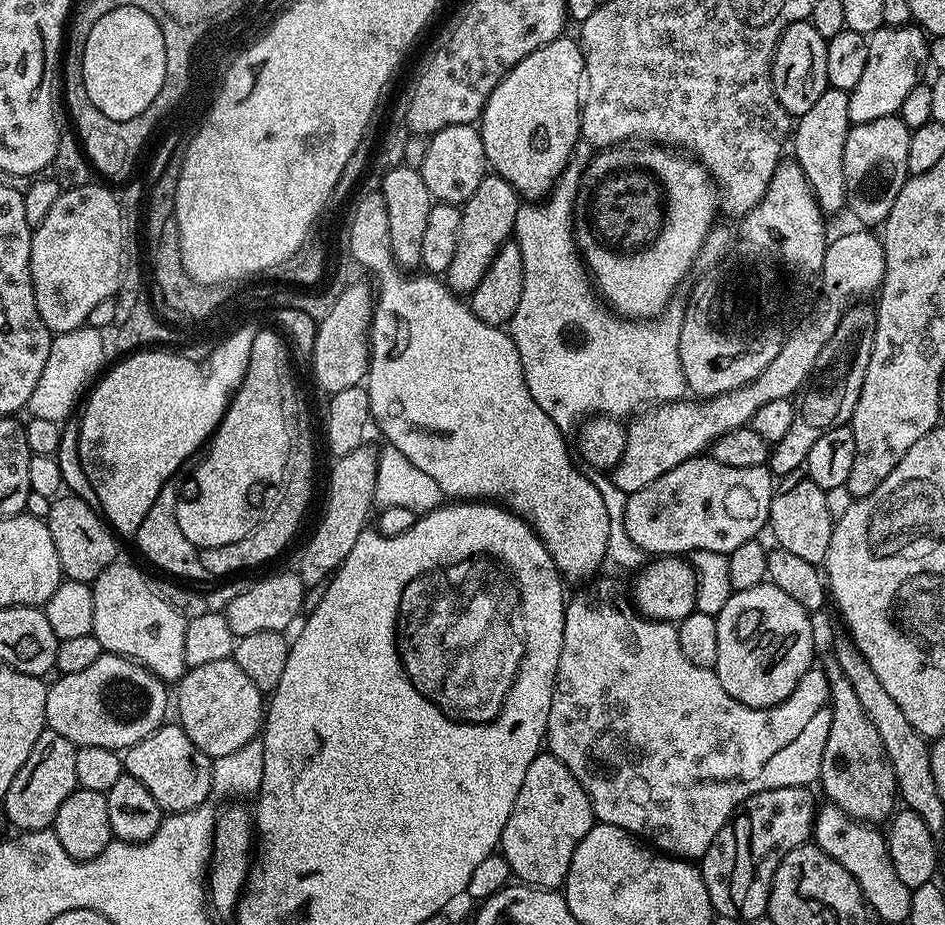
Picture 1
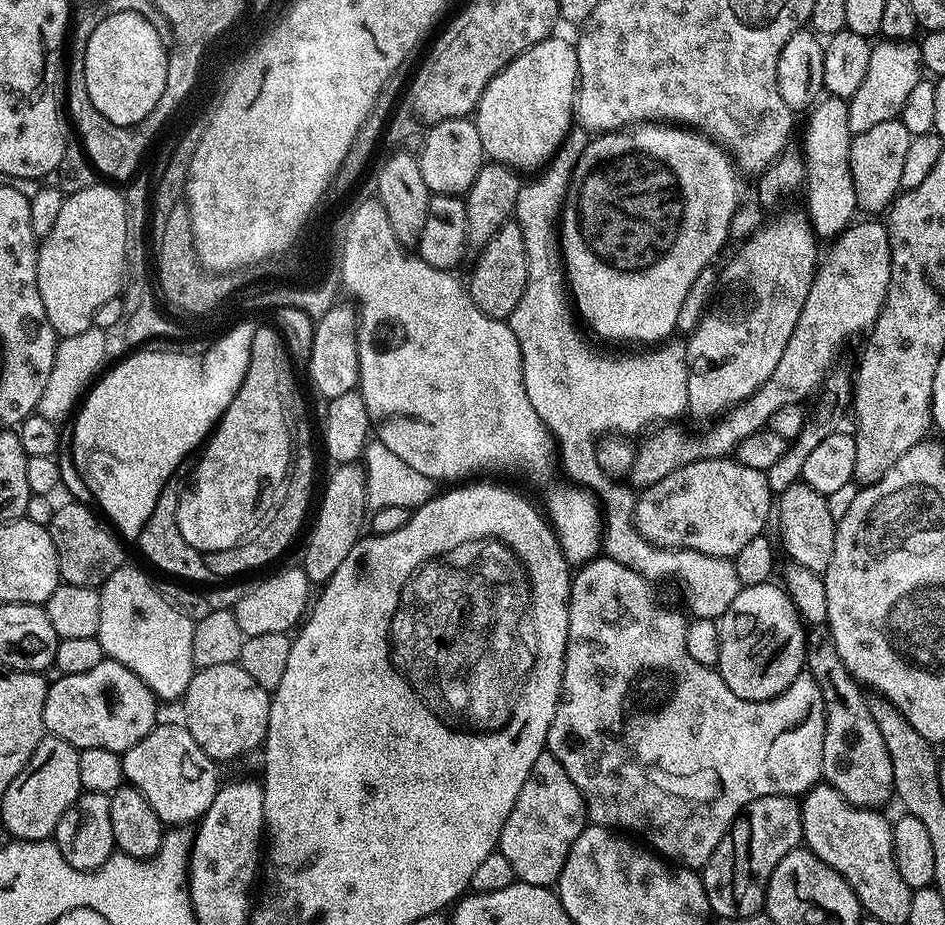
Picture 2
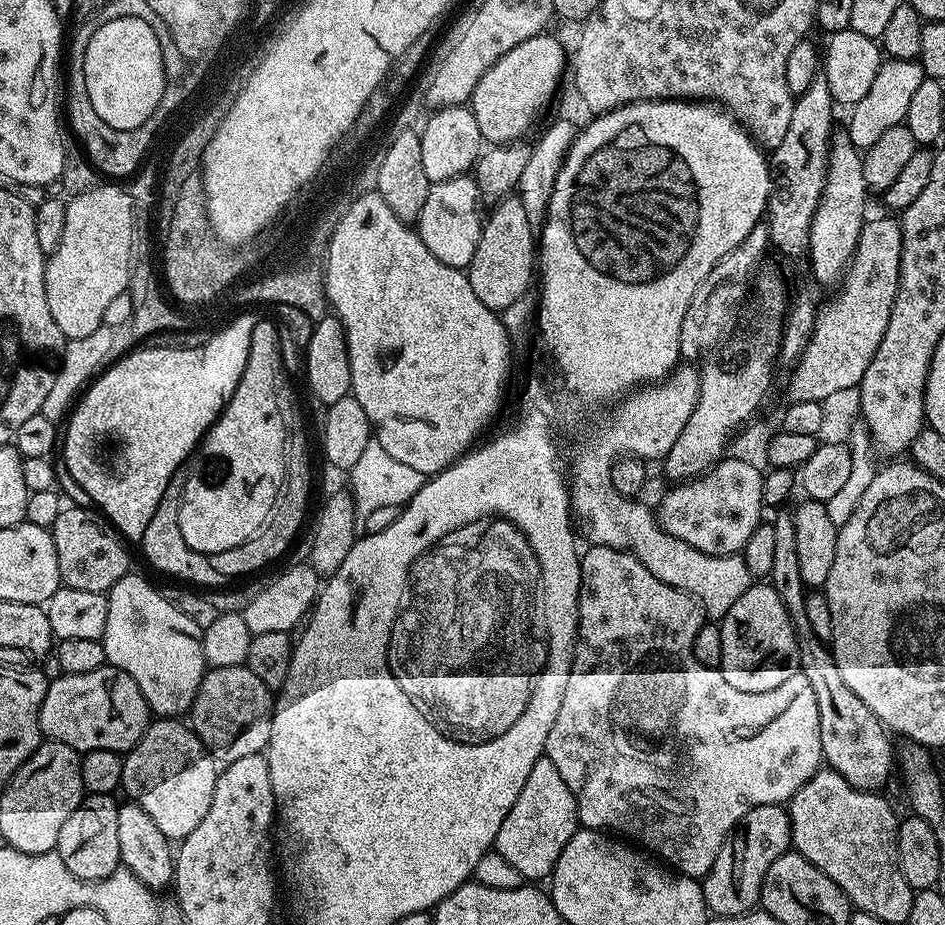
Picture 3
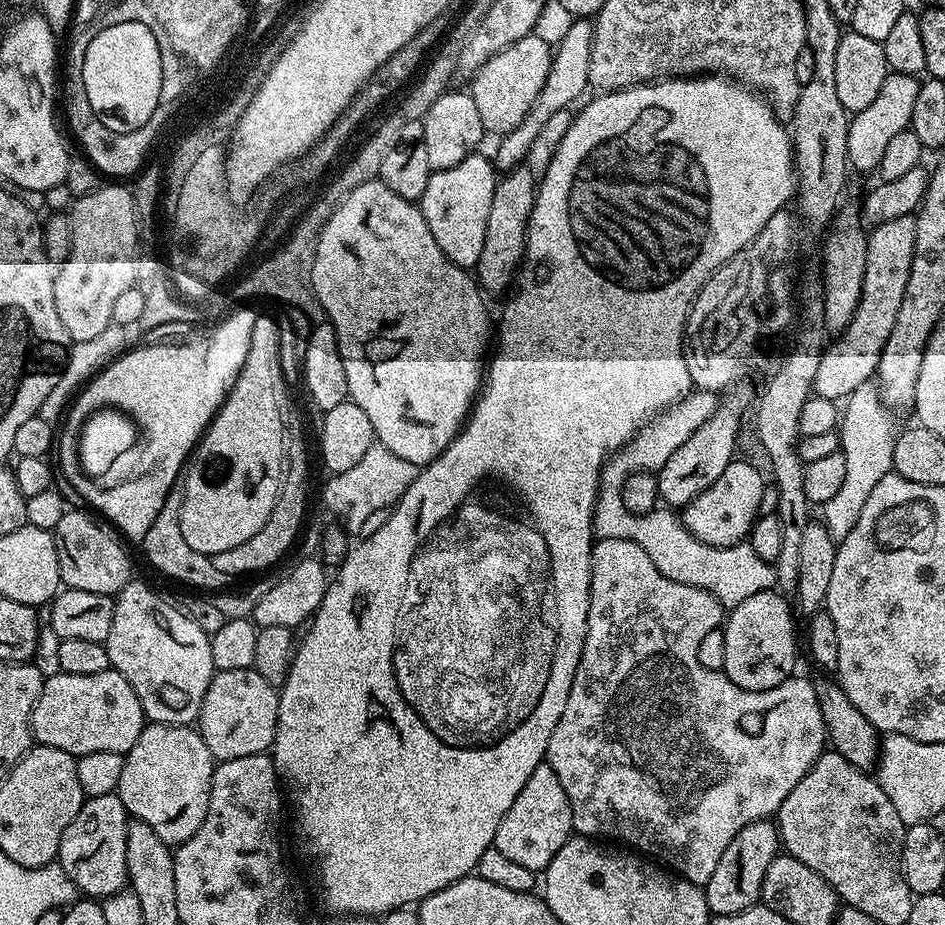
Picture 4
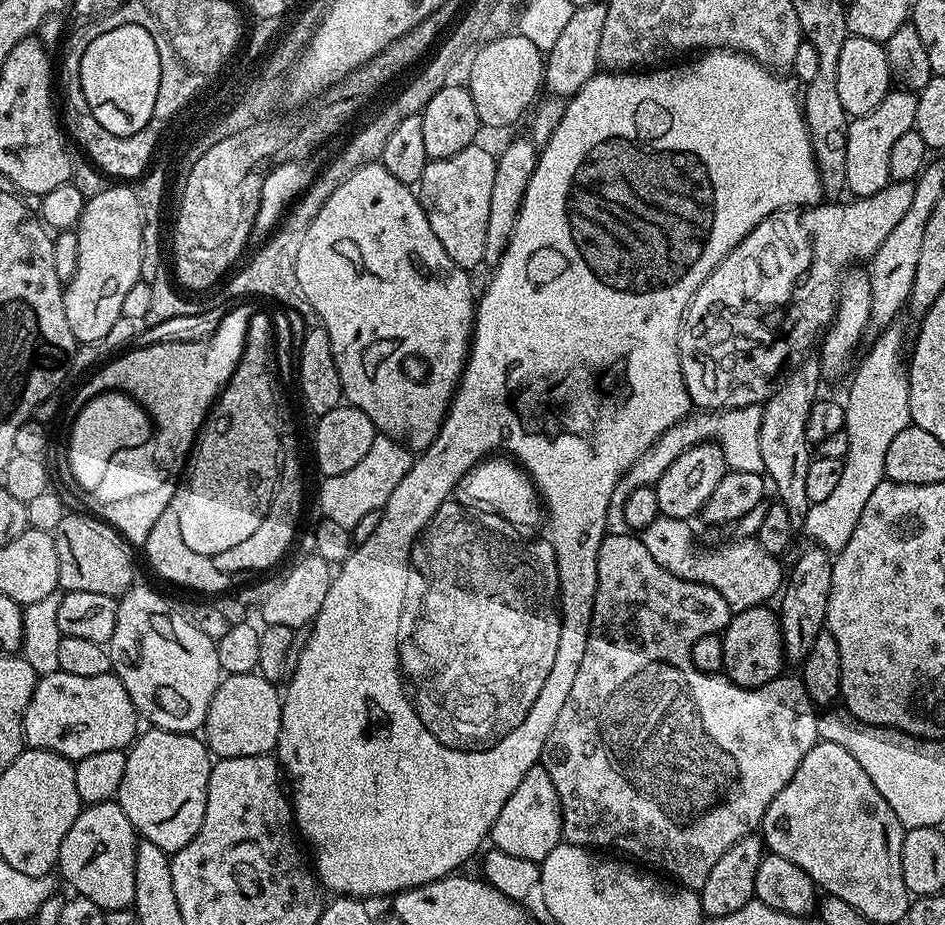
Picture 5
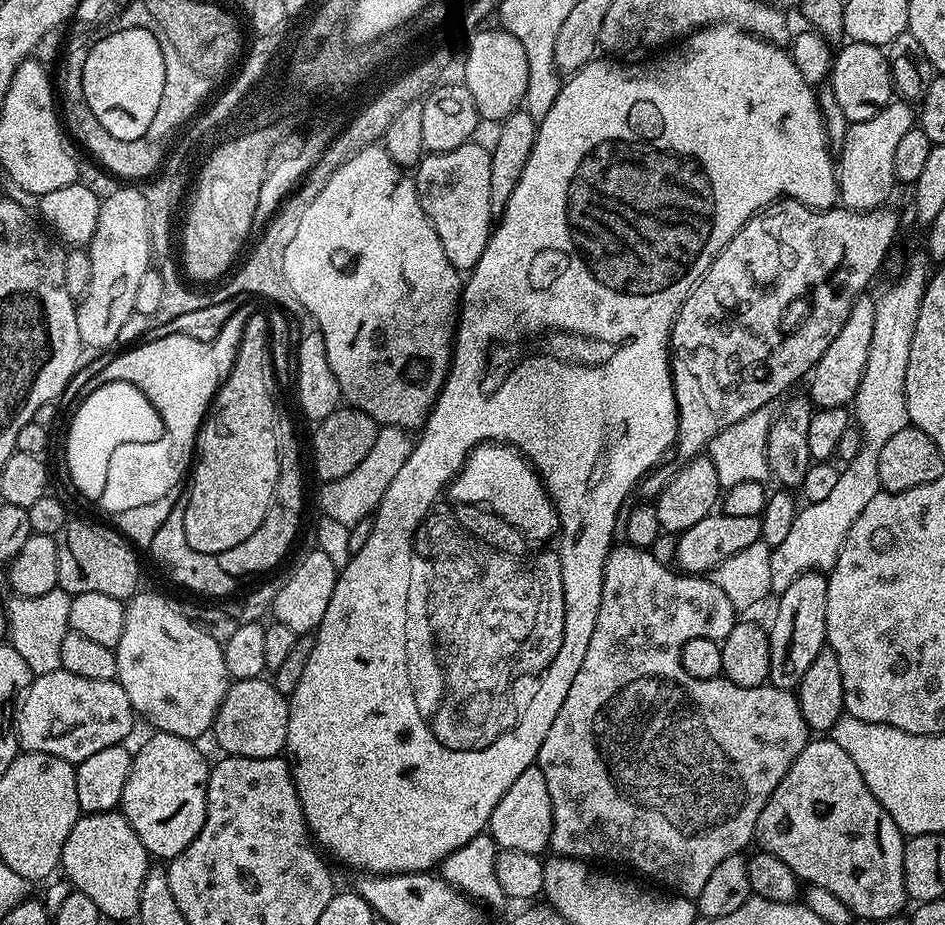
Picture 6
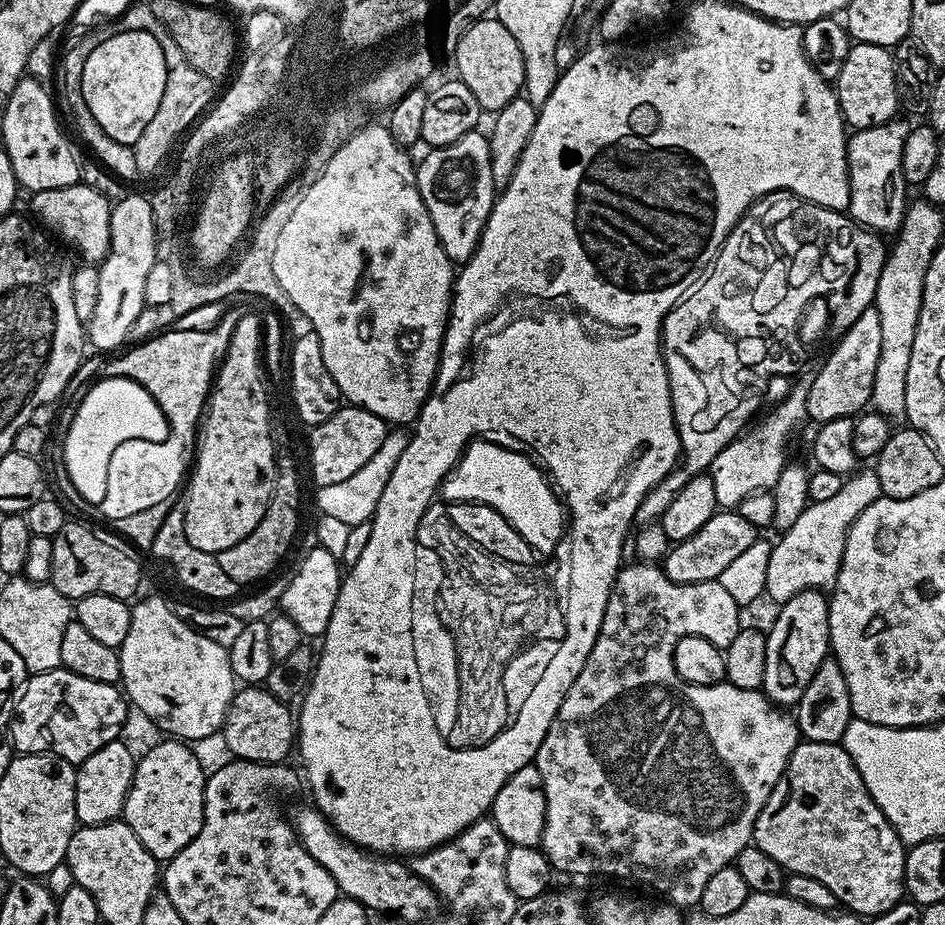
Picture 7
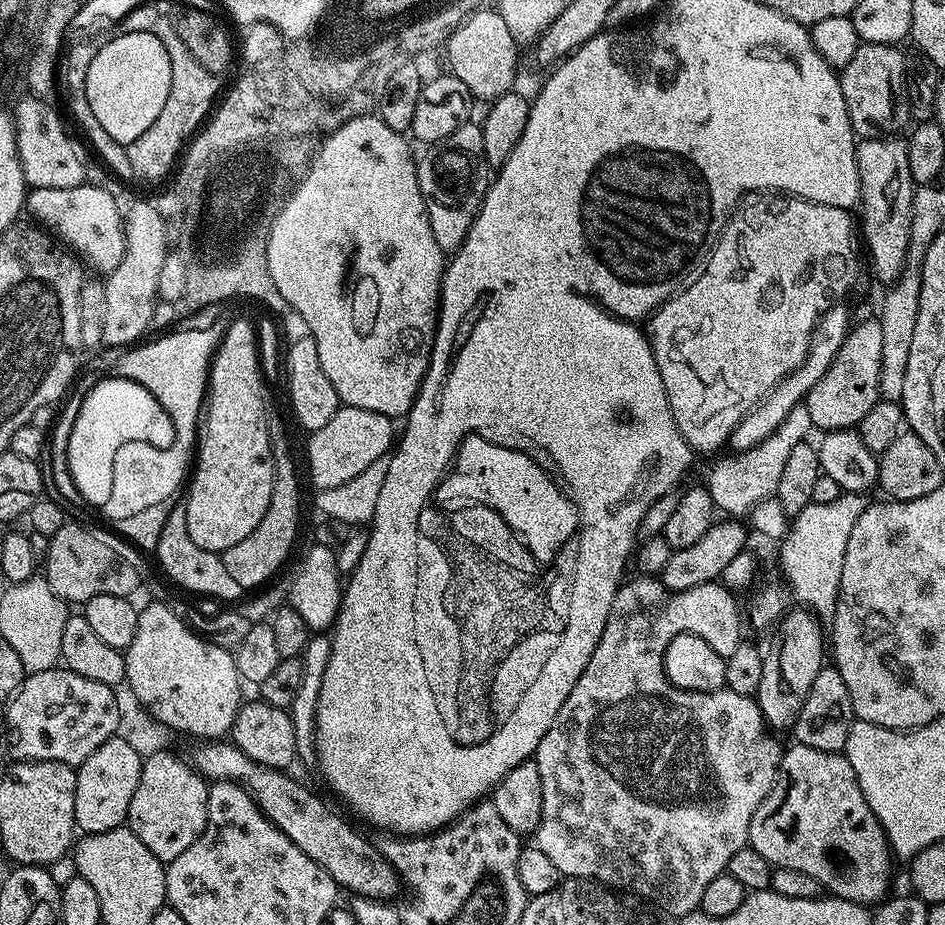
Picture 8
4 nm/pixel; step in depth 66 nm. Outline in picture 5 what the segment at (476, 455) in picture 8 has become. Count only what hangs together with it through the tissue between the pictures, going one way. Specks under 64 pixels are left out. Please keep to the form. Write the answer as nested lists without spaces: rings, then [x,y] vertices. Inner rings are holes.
[[[485,458],[471,468],[459,484],[456,496],[463,504],[479,506],[481,509],[501,516],[506,522],[516,525],[517,529],[532,528],[542,520],[542,501],[535,484],[527,472],[512,458]]]

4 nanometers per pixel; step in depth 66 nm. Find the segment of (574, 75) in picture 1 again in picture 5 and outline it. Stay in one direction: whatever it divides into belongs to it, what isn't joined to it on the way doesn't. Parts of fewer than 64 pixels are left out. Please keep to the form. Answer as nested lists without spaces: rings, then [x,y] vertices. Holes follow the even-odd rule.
[[[519,34],[500,36],[489,44],[483,44],[475,49],[471,57],[473,60],[468,68],[466,87],[474,98],[474,110],[478,110],[481,124],[511,129],[515,120],[528,107],[529,111],[541,95],[539,92],[542,92],[544,83],[545,55],[534,46],[534,42],[530,42],[530,38]]]

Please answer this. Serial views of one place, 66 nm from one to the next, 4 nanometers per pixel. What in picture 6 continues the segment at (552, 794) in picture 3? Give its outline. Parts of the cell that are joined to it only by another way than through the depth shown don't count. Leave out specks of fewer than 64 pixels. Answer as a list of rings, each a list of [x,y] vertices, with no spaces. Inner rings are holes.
[[[539,766],[522,770],[522,774],[502,794],[502,802],[494,806],[494,814],[490,814],[487,831],[496,841],[497,849],[522,850],[522,854],[540,856],[549,851],[552,843],[552,803],[550,789],[546,786],[546,774],[542,774]]]

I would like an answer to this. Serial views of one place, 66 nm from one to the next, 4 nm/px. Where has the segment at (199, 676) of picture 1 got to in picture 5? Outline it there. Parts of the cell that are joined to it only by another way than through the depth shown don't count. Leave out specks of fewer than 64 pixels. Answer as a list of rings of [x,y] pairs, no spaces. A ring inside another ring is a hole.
[[[256,672],[225,675],[204,719],[203,739],[216,758],[266,756],[275,749],[282,726],[282,696],[277,685]]]

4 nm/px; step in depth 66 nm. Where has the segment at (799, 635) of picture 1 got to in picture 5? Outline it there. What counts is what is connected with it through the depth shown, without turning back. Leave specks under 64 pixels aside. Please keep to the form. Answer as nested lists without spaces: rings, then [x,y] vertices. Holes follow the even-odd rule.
[[[761,606],[735,613],[722,632],[724,641],[723,675],[739,688],[760,688],[777,679],[785,671],[784,643],[780,633],[780,622],[771,607]]]

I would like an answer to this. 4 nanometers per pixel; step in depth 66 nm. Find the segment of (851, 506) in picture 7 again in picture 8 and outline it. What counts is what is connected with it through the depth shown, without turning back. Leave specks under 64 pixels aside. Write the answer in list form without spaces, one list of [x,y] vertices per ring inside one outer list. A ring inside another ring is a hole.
[[[846,492],[834,498],[834,502],[808,504],[806,510],[791,517],[788,535],[779,541],[780,572],[784,575],[785,582],[783,583],[790,589],[791,599],[793,596],[797,605],[803,606],[821,621],[831,622],[836,613],[838,594],[842,586],[842,562],[846,562],[846,546],[850,542],[850,530],[854,530],[854,522],[858,522],[858,518],[866,507],[864,499],[861,493]]]

